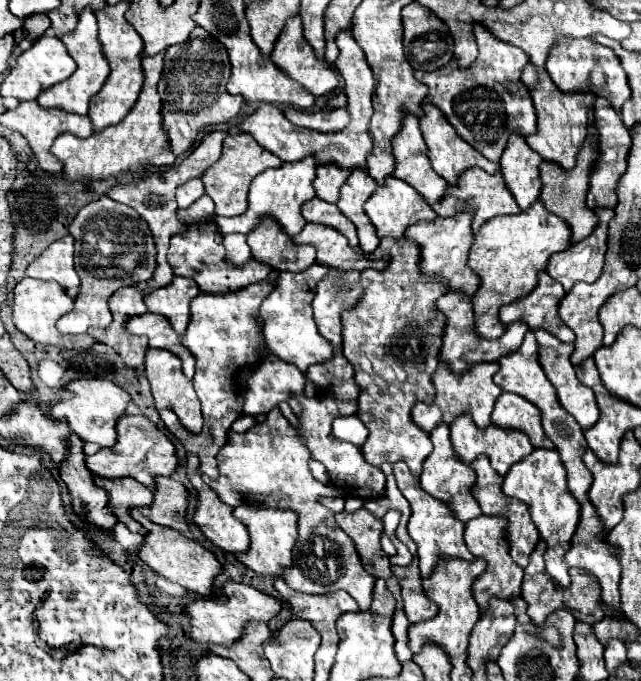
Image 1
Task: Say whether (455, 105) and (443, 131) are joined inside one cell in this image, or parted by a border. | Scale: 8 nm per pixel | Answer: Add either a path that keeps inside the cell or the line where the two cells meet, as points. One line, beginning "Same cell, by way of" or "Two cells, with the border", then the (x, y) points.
Two cells, with the border (424, 103), (436, 106), (467, 144), (470, 144), (477, 152), (480, 152), (491, 162), (499, 163)

